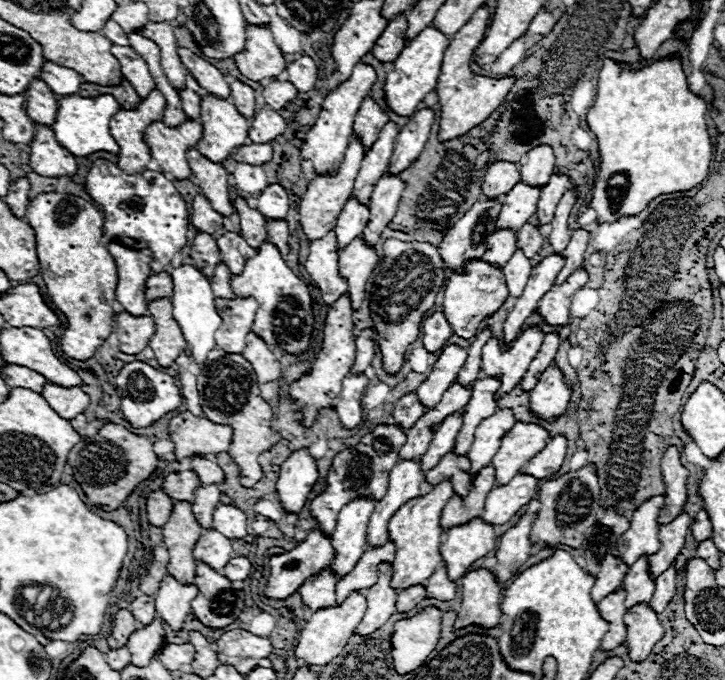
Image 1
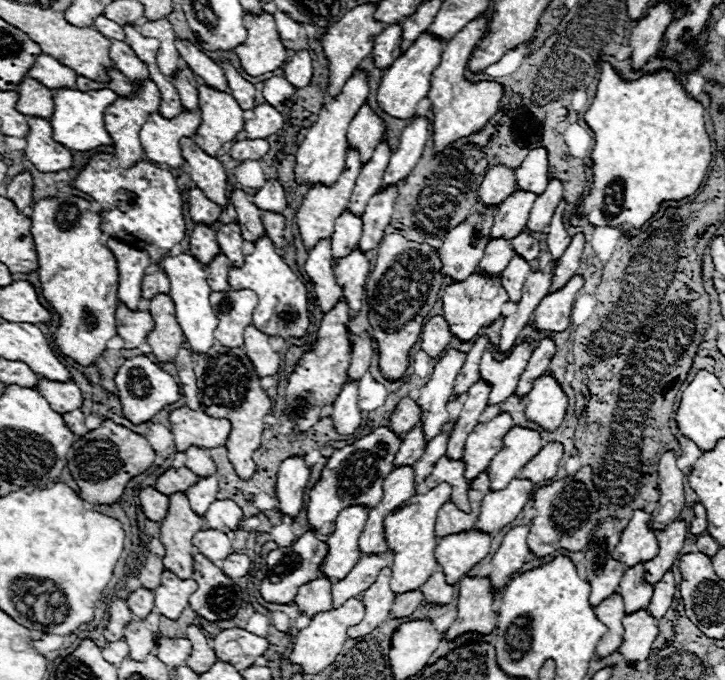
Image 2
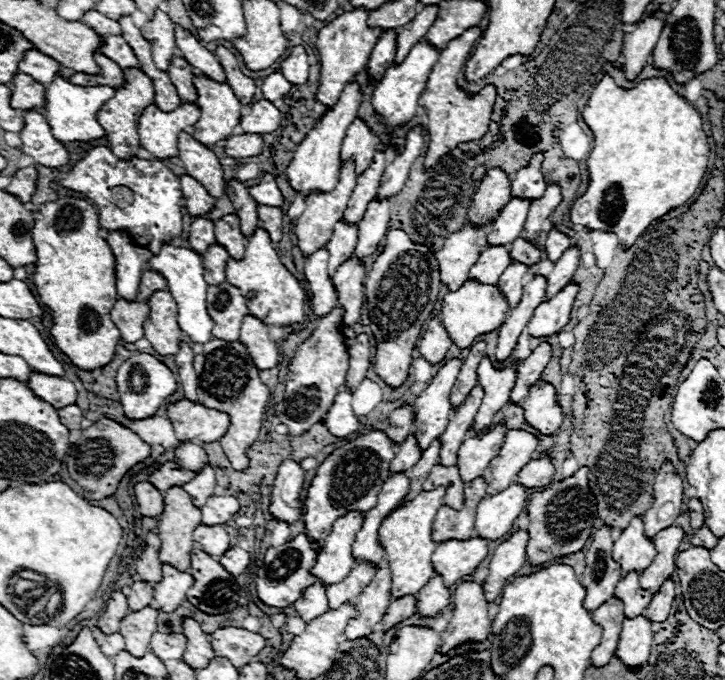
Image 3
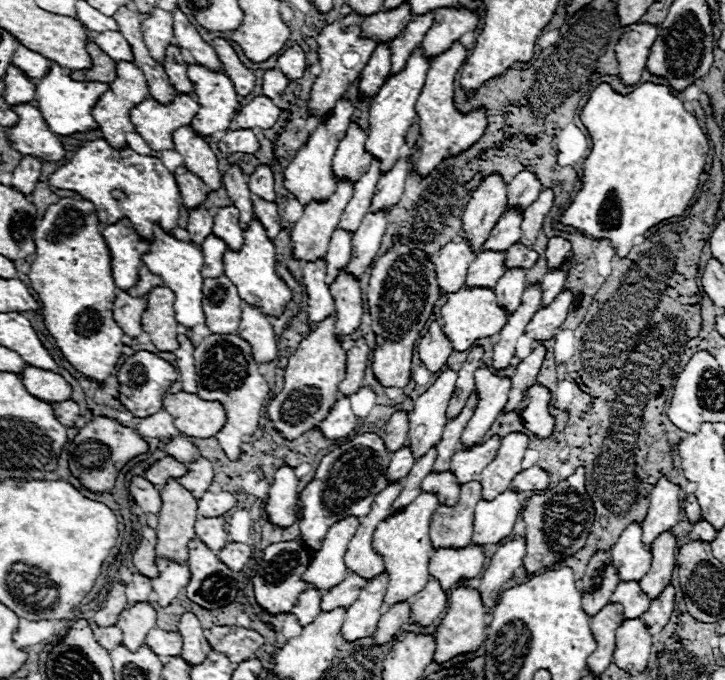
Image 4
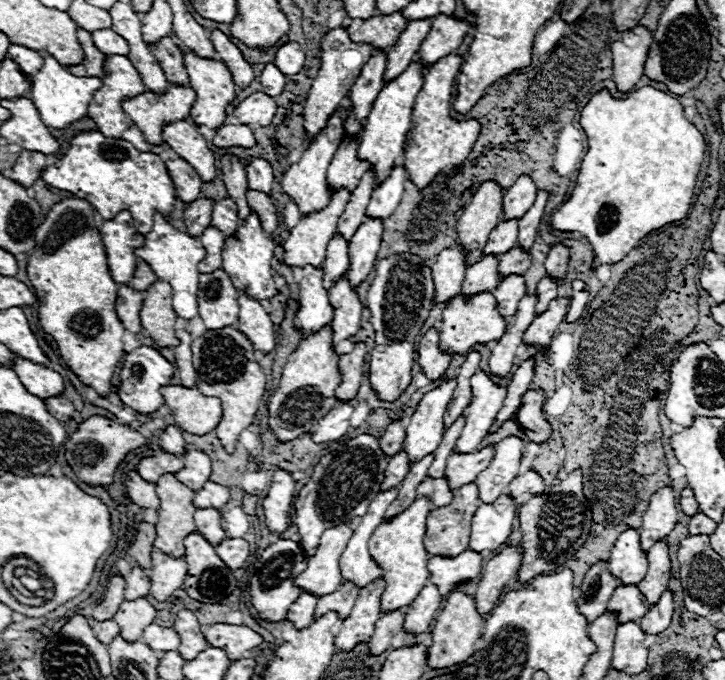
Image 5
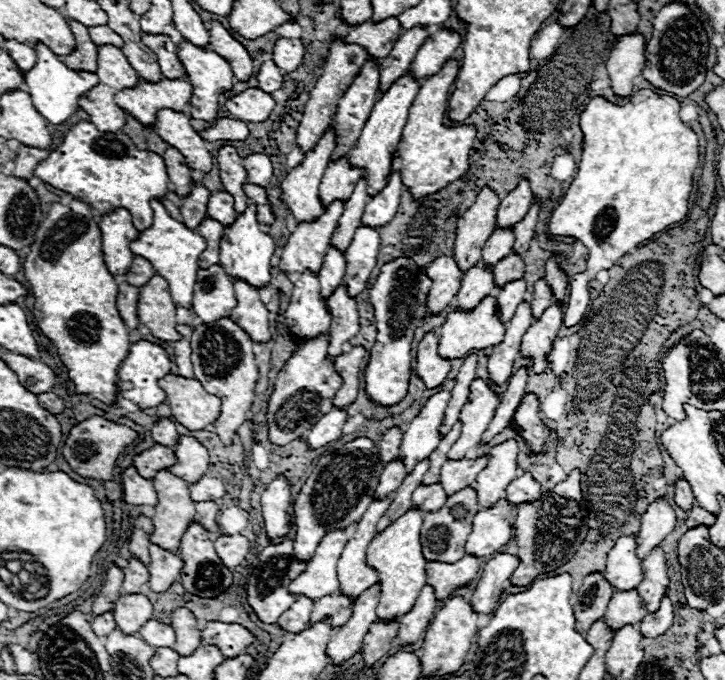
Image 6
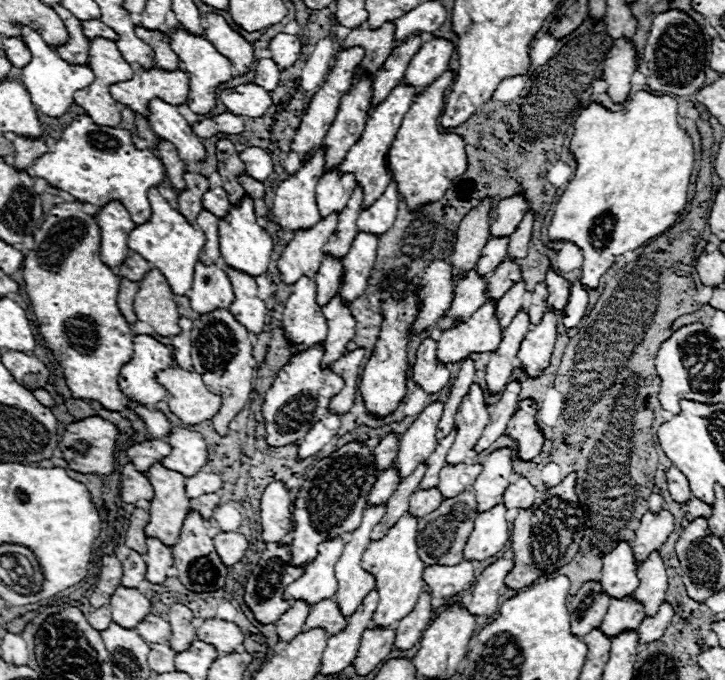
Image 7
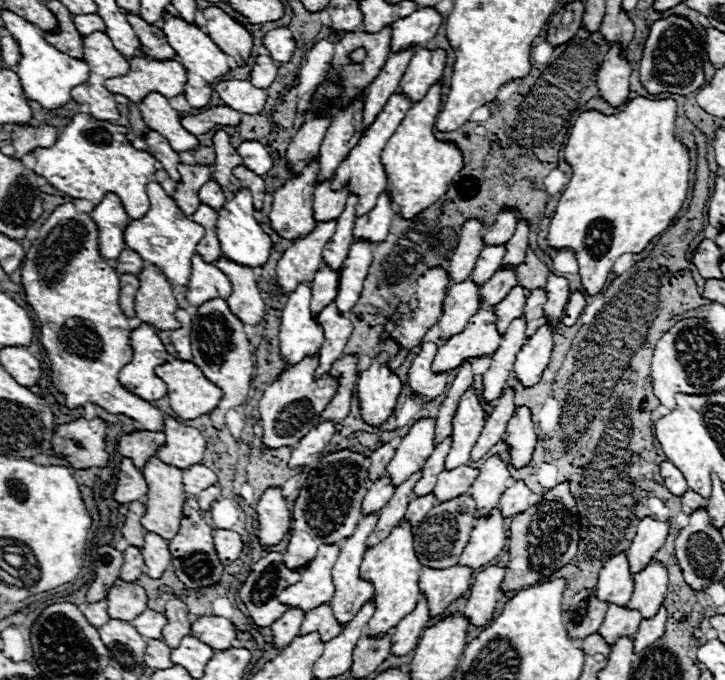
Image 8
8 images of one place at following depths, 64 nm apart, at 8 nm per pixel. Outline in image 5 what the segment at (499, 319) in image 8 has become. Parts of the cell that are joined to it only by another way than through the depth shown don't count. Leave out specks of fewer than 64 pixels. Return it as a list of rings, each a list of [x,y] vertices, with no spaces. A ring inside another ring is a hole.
[[[522,276],[504,278],[492,294],[494,294],[494,298],[498,300],[498,310],[500,310],[500,314],[502,314],[504,318],[514,316],[520,298],[526,296],[526,282],[524,282]]]

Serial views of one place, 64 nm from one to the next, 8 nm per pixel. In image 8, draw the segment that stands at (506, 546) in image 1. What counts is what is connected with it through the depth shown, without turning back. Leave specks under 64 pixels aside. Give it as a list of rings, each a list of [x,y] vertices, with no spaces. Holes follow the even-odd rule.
[[[488,566],[476,576],[468,594],[468,604],[464,608],[464,616],[470,620],[472,626],[480,628],[492,620],[496,608],[496,594],[502,578],[504,578],[504,568],[500,566]]]

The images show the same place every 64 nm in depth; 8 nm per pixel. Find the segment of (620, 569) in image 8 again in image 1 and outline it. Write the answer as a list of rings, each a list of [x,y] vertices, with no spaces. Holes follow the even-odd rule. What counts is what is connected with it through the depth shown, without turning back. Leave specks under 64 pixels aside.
[[[656,496],[644,502],[632,514],[630,528],[626,530],[626,534],[622,534],[622,538],[618,540],[618,550],[614,552],[628,566],[632,566],[638,558],[642,558],[642,554],[650,556],[658,552],[660,548],[658,514],[662,506],[664,506],[664,496]]]

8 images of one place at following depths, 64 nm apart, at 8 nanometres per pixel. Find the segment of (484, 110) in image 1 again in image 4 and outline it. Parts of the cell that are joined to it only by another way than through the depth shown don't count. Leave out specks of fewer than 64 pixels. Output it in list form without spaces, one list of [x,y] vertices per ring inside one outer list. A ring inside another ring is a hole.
[[[454,42],[450,50],[446,50],[442,56],[436,56],[432,60],[432,66],[426,76],[426,84],[418,96],[416,102],[416,114],[418,114],[418,126],[420,126],[420,148],[412,156],[410,166],[420,176],[426,178],[440,162],[446,158],[454,158],[462,152],[466,152],[478,138],[482,138],[486,130],[486,112],[476,110],[472,114],[460,114],[454,106],[454,78],[464,64],[468,52],[460,42]]]

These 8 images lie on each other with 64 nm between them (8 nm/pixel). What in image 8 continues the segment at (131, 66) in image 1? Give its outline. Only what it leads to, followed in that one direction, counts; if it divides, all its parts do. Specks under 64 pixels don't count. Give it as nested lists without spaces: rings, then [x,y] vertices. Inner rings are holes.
[[[76,14],[74,24],[78,26],[80,34],[92,34],[92,32],[104,32],[106,26],[98,14]]]

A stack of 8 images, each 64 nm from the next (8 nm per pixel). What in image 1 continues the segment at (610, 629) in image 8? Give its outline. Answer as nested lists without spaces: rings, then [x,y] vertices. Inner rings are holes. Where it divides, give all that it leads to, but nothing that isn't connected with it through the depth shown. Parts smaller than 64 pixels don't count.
[[[642,556],[628,568],[622,588],[626,590],[626,608],[636,606],[638,602],[650,602],[654,594],[654,580],[650,578],[646,556]]]

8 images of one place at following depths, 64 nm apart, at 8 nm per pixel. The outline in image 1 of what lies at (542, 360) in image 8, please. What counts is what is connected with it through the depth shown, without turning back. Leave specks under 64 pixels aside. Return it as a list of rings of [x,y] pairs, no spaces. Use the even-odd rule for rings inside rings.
[[[578,268],[562,286],[554,286],[548,294],[538,302],[538,314],[550,326],[566,326],[570,320],[570,302],[576,292],[588,282],[588,274]]]

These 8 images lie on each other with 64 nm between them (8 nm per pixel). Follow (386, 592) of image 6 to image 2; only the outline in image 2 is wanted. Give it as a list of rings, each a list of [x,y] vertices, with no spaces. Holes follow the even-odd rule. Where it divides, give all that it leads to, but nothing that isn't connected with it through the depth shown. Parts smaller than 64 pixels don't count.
[[[442,482],[440,486],[424,492],[424,494],[416,494],[414,498],[406,500],[398,510],[394,510],[386,522],[384,522],[384,534],[386,534],[386,544],[390,550],[394,550],[394,562],[392,562],[392,590],[396,594],[404,594],[410,590],[418,590],[426,578],[430,578],[430,574],[438,572],[440,566],[434,560],[434,550],[438,544],[438,538],[434,534],[434,526],[436,526],[436,516],[438,510],[450,500],[450,484]]]

